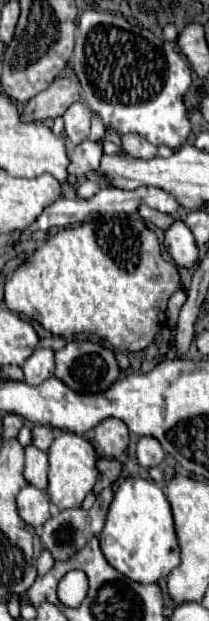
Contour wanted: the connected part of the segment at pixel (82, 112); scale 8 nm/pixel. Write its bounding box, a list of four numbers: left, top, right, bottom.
[64,102,90,144]

